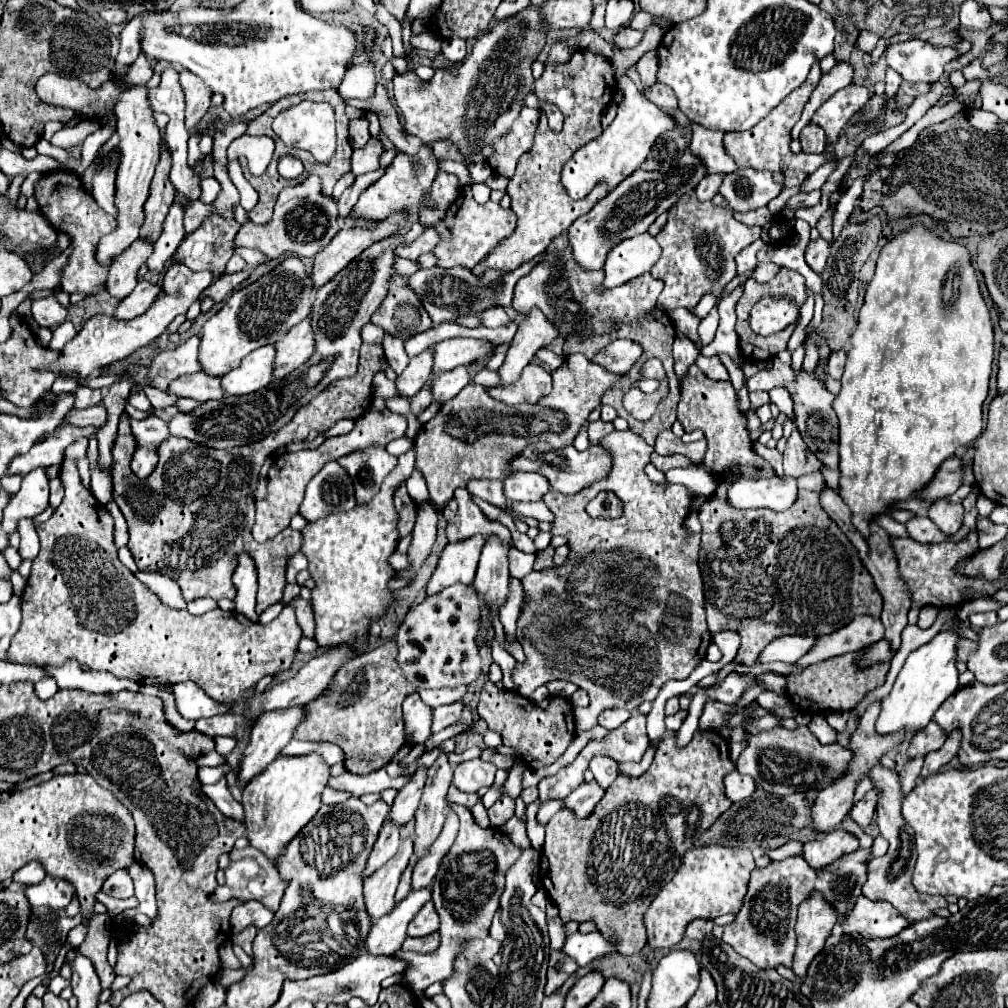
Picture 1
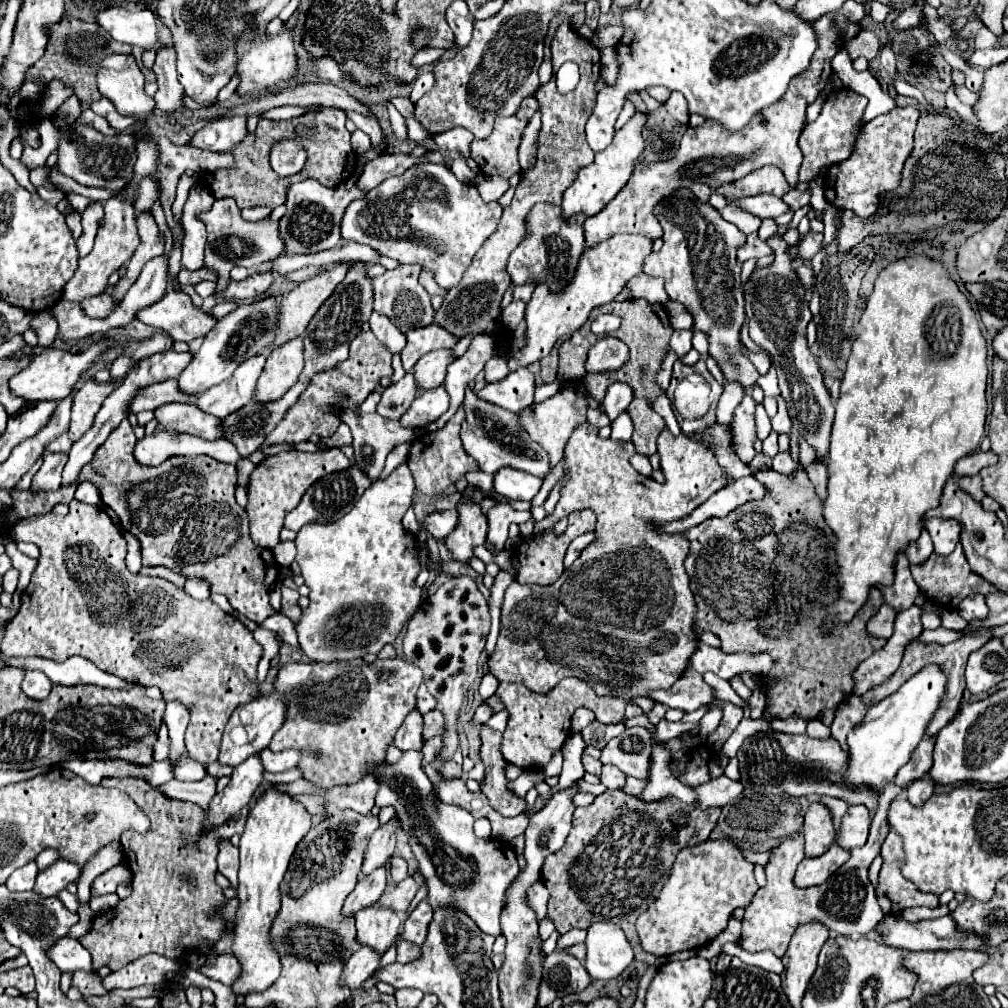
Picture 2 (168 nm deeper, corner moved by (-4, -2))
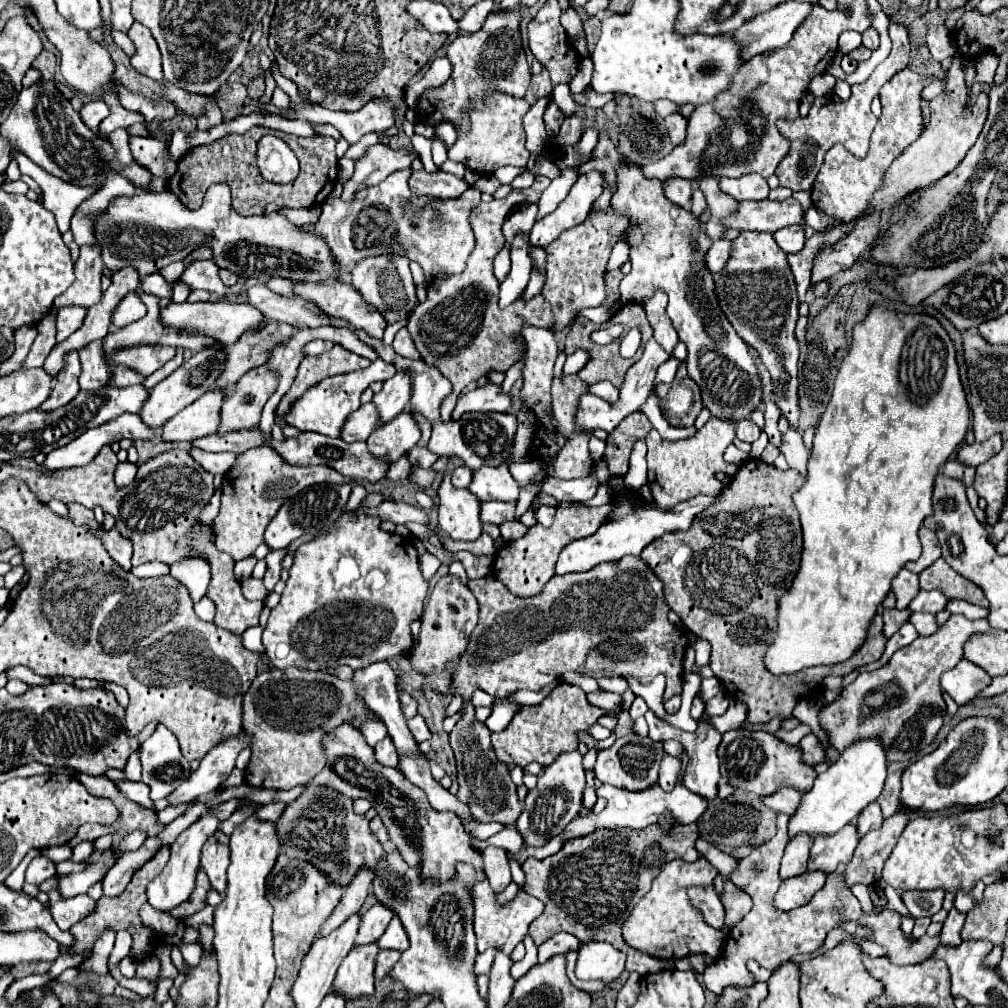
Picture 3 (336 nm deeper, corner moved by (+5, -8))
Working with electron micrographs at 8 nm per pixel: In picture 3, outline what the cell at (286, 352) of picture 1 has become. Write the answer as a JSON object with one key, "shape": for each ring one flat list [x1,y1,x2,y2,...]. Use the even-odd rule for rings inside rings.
{"shape":[[259,366,245,374,229,392,221,406,221,422,217,434,235,430,251,430,259,424,261,410,277,388,277,374,267,366]]}

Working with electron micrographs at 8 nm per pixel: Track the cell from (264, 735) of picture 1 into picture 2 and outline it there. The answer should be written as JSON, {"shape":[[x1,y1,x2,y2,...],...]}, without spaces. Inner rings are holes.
{"shape":[[258,752,234,768,230,784,212,800,204,828,214,828,228,818,238,818,240,808,254,798,254,792,258,790,262,780,264,766]]}

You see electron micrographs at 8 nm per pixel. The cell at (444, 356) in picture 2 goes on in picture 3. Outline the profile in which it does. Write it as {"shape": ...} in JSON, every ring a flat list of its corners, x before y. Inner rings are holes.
{"shape":[[399,372,387,382,383,382,383,388,377,394,373,394,371,400,377,408,379,424,387,424,399,412,403,412,403,408,409,404,409,396,411,396,411,380,405,372]]}

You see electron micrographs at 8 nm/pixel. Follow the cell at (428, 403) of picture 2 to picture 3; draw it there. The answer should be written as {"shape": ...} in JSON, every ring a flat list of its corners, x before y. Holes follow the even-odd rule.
{"shape":[[401,412,393,422,373,430,373,434,367,438,369,454,393,464,417,444,419,436,421,432,411,412]]}

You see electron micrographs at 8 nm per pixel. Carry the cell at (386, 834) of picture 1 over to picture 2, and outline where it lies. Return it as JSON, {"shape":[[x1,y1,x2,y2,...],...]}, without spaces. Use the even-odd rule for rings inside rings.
{"shape":[[384,864,384,868,376,868,374,872,370,872,366,880,360,878,356,888,348,894,344,902,344,914,356,914,360,908,366,908,372,902,376,902,386,888,386,874,388,874,388,866]]}

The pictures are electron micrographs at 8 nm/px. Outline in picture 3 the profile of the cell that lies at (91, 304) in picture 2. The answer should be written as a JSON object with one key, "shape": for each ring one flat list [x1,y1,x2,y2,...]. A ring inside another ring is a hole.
{"shape":[[67,306,61,308,57,314,57,344,63,342,65,338,69,338,75,330,81,328,81,322,85,318,85,308,79,306]]}

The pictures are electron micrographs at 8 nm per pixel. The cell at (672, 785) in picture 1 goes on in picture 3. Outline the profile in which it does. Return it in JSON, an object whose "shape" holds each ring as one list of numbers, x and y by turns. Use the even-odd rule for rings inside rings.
{"shape":[[687,824,687,826,675,826,669,834,659,830,659,826,647,826,643,830,597,830,591,836,585,838,575,838,571,842,565,842,563,848,545,858,545,860,529,860,521,868,525,872,525,884,523,890,535,898,539,898,545,904,543,914,531,922,529,934,535,940,535,944,543,944,557,932,569,932,573,934,579,942,609,942,613,948,621,950,627,954,627,970,629,972,639,972,641,976,669,970,673,962,669,960,657,960,647,954,637,954,621,936,621,914,605,914,605,910,633,910,633,906,649,892,651,880,661,872,661,868,669,860,685,860,685,862,695,862,699,858,697,850,693,848,695,840,699,836,697,824]]}

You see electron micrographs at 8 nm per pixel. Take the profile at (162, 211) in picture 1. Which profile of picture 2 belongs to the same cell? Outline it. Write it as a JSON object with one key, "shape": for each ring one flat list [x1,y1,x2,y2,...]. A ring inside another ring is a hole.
{"shape":[[144,210,138,214,138,234,142,238,140,246,136,248,134,256,130,258,128,262,128,270,126,270,126,276,120,278,120,282,112,288,112,296,116,300,122,300,122,296,126,294,126,290,138,280,144,264,154,258,154,256,160,256,164,252,164,234,160,232,152,212]]}

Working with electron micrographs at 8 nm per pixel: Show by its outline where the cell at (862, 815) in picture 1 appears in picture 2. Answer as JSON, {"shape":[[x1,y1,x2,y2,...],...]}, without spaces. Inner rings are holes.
{"shape":[[864,804,850,806,842,820,842,828,836,834,836,844,840,844,846,850,860,848,868,838,868,828,870,828,870,810]]}

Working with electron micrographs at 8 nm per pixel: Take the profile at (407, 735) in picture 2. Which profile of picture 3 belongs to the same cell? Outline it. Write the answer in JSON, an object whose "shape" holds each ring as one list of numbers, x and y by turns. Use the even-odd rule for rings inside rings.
{"shape":[[389,736,375,746,375,760,383,766,391,766,391,768,397,766,397,748]]}

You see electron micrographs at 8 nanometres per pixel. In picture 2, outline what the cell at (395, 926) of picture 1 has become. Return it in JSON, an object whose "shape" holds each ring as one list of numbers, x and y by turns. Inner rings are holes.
{"shape":[[360,946,344,966,342,984,346,984,352,990,360,988,360,984,380,966,380,960,382,960,382,956,378,956,378,952,374,952,374,948]]}

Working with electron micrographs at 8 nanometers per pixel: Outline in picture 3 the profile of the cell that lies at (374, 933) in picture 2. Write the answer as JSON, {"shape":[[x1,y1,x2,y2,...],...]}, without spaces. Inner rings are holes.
{"shape":[[377,944,353,948,341,962,331,990,337,990,337,994,345,994,345,1002,373,996,373,962,377,952]]}

